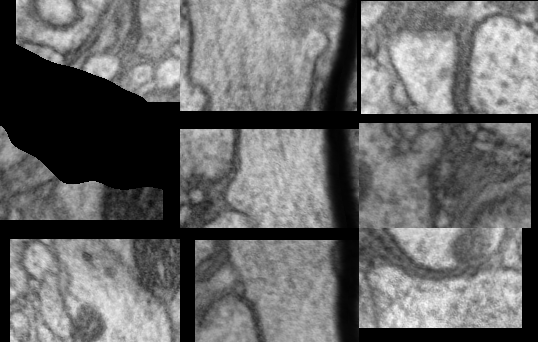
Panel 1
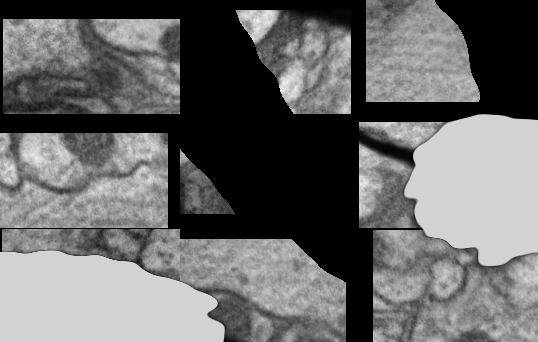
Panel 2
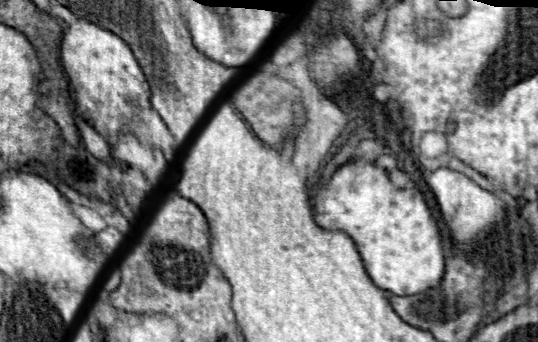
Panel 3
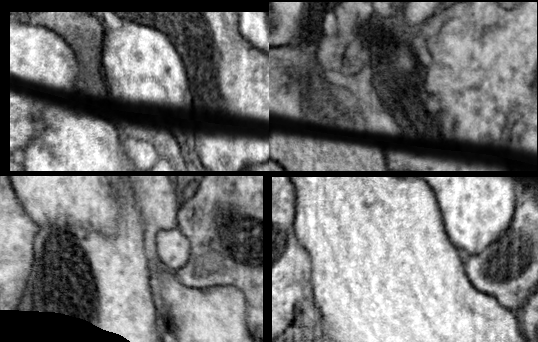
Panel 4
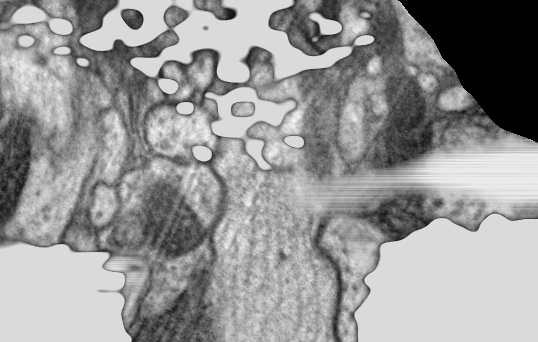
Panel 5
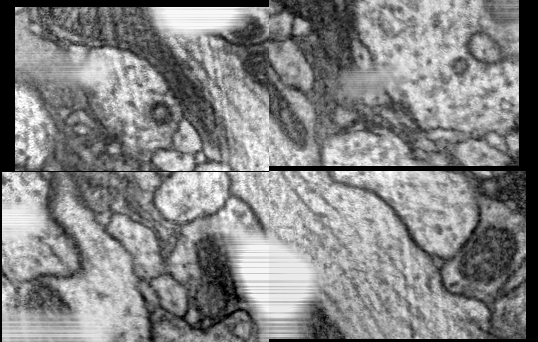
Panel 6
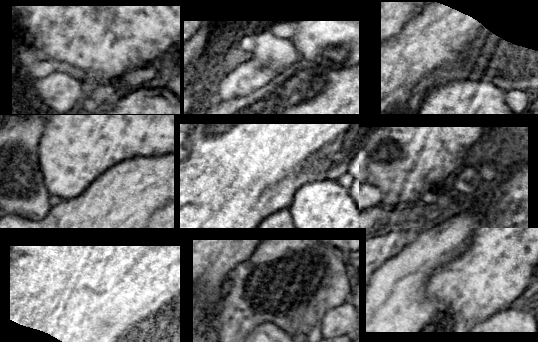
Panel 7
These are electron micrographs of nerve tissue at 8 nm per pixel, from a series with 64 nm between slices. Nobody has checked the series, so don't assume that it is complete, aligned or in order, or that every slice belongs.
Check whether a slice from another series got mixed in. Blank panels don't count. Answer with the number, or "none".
none

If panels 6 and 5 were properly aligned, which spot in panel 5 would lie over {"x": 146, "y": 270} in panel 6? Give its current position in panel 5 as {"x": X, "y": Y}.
{"x": 102, "y": 172}

